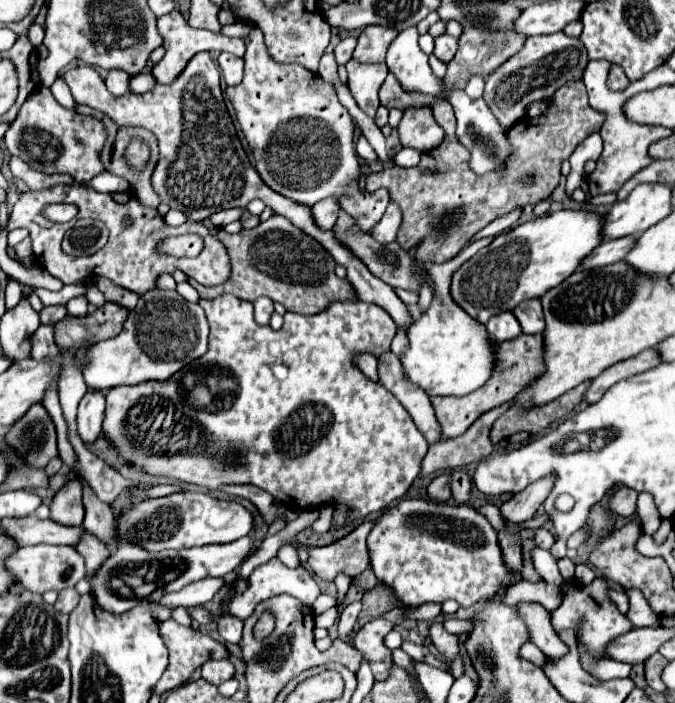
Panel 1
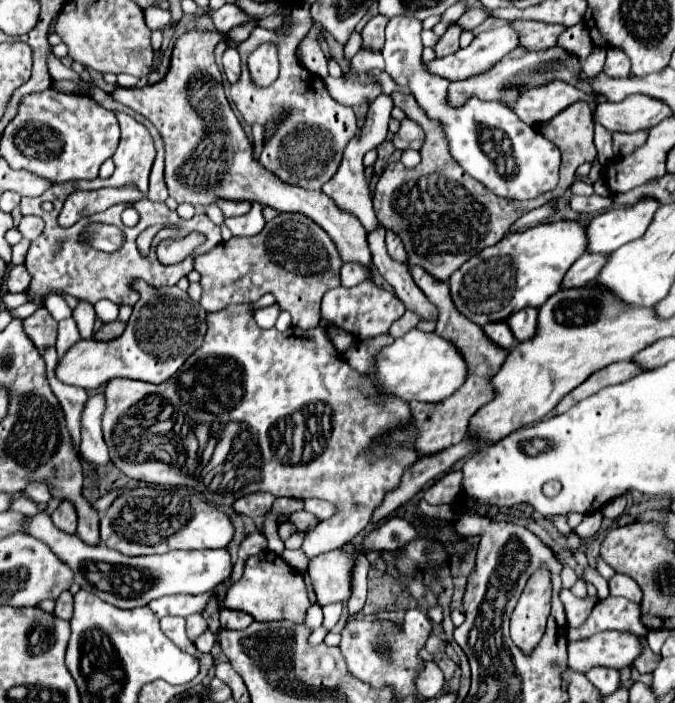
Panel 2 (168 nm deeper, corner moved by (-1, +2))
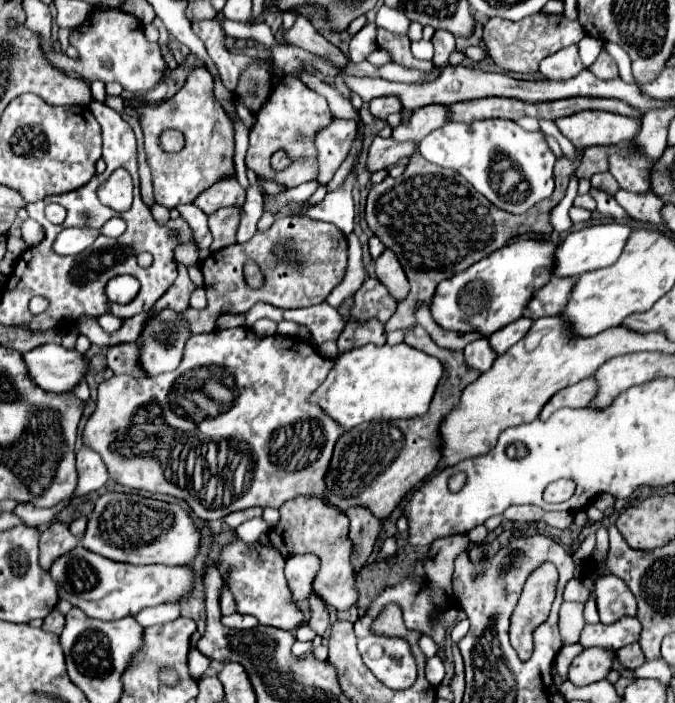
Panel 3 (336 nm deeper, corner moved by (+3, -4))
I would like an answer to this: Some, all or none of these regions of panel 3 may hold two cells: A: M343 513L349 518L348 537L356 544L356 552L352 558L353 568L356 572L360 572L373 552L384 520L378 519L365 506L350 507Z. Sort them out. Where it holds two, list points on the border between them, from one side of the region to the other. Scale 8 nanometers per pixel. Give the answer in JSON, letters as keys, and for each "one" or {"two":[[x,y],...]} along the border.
{"A":"one"}

